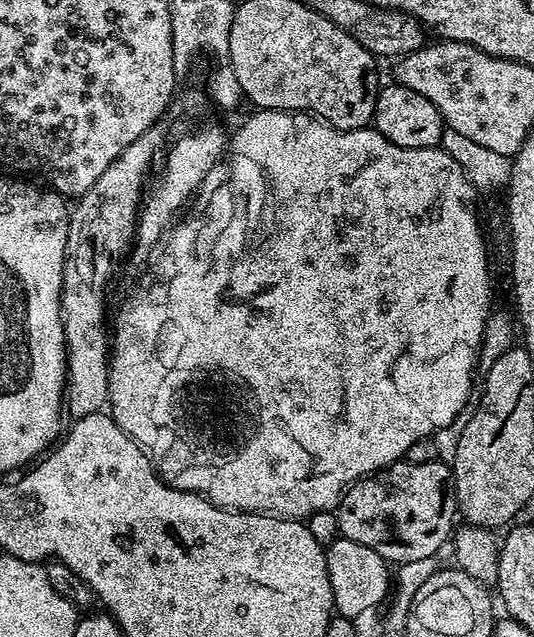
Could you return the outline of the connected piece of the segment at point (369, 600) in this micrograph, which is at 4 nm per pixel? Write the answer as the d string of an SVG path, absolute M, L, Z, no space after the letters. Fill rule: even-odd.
M338 537L326 547L327 567L329 568L329 584L333 588L334 613L340 618L359 620L362 614L382 607L388 601L389 591L393 586L393 574L387 559L371 546L357 544L357 540ZM383 602L383 603L382 603Z

